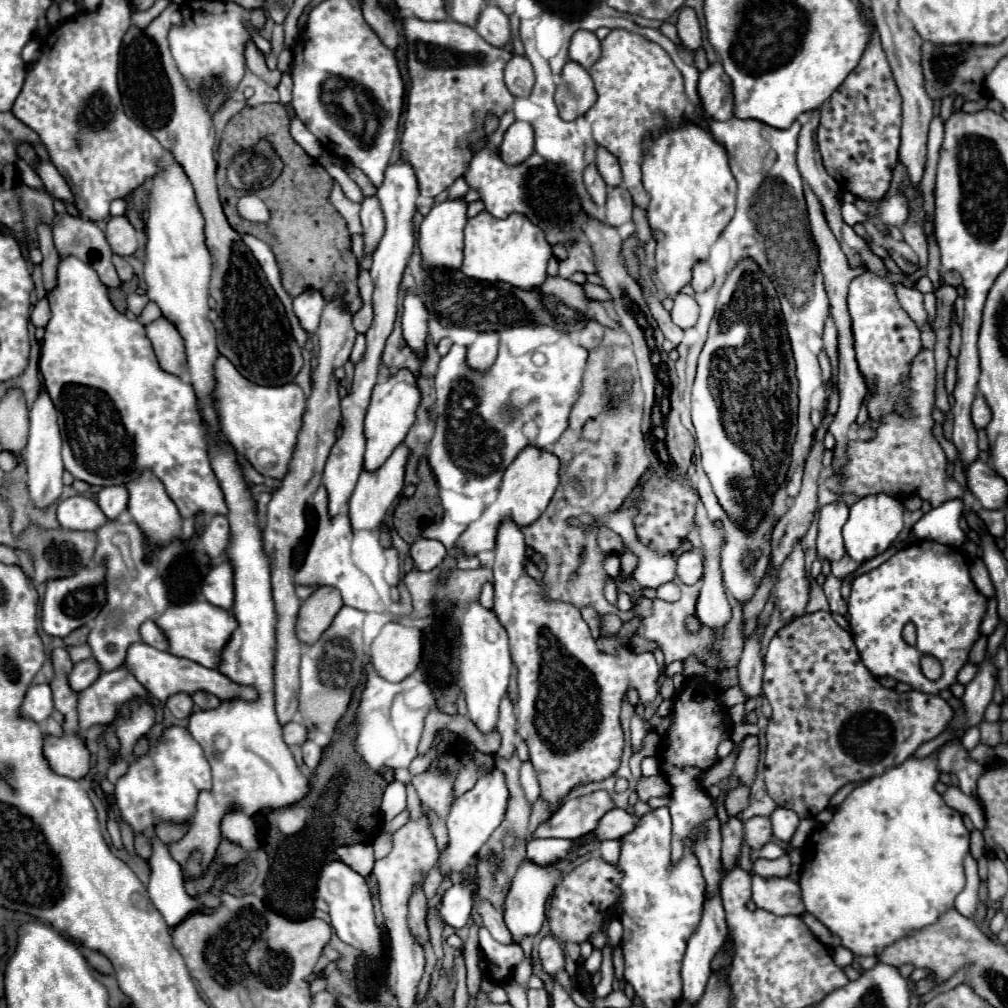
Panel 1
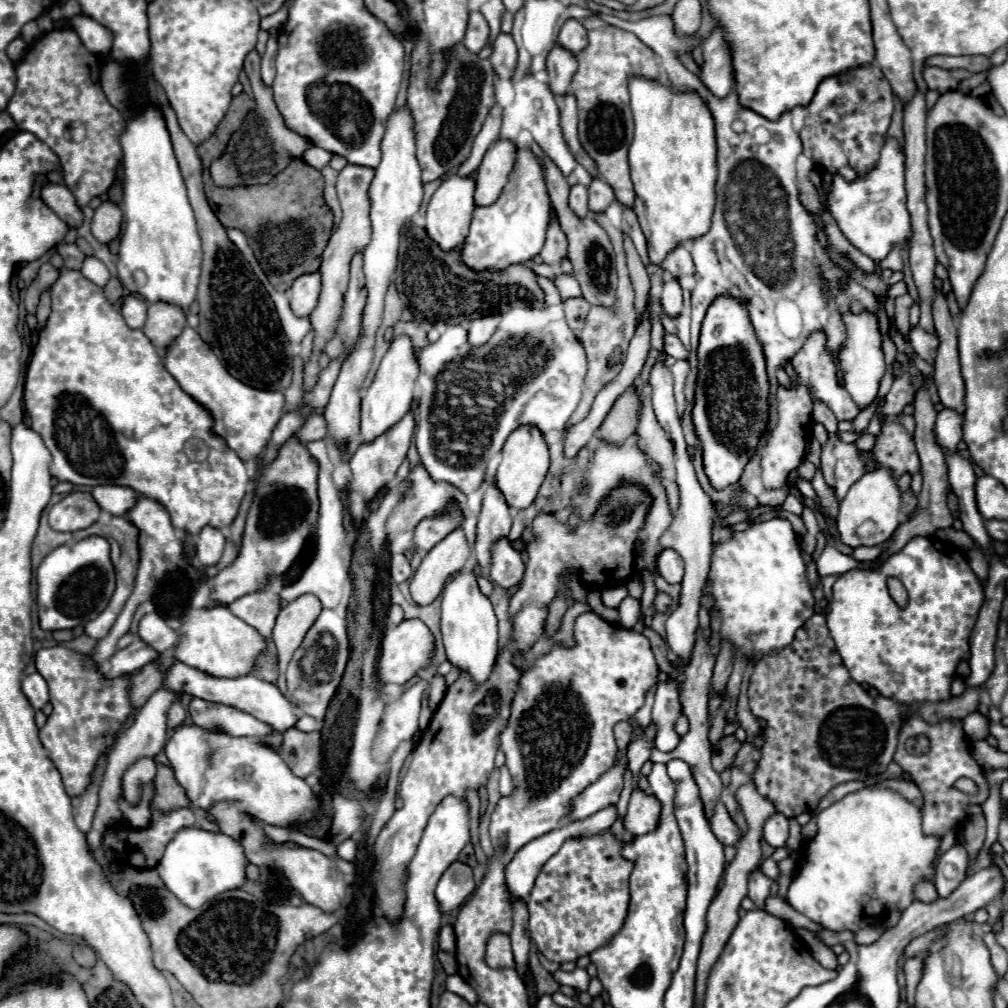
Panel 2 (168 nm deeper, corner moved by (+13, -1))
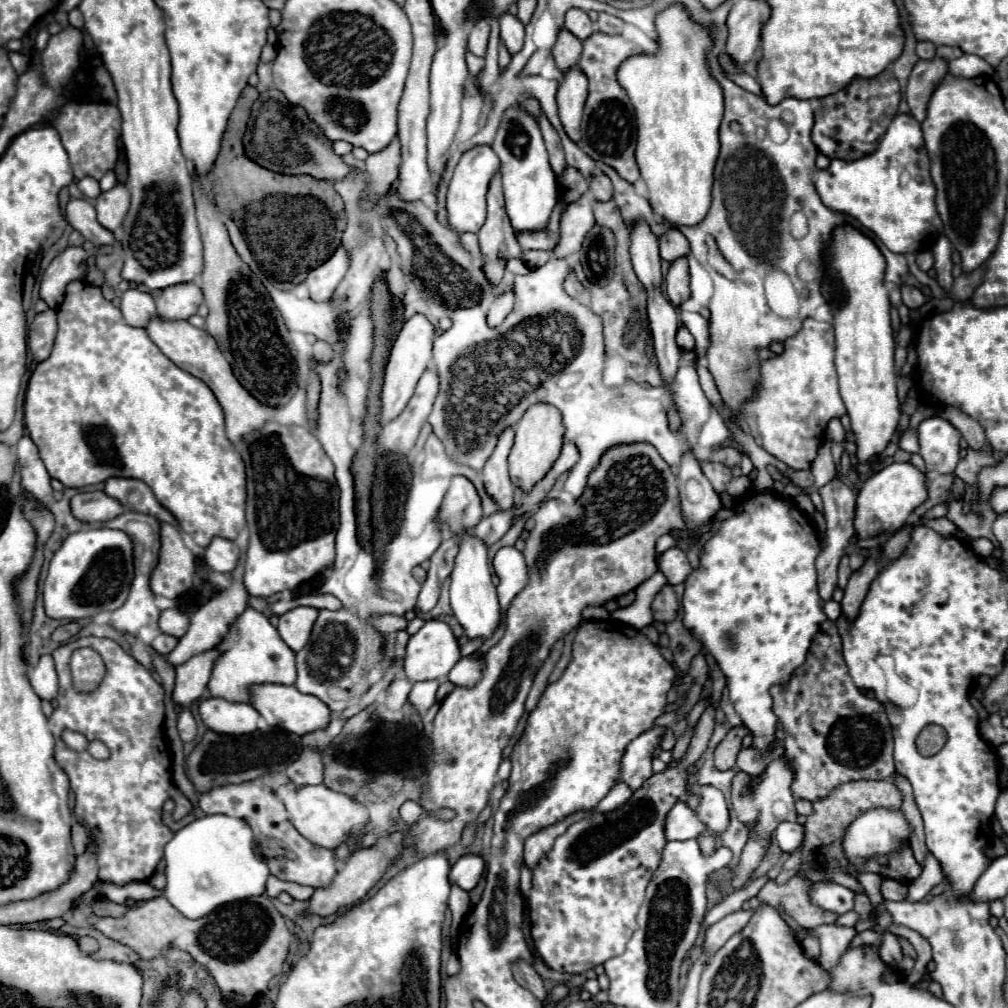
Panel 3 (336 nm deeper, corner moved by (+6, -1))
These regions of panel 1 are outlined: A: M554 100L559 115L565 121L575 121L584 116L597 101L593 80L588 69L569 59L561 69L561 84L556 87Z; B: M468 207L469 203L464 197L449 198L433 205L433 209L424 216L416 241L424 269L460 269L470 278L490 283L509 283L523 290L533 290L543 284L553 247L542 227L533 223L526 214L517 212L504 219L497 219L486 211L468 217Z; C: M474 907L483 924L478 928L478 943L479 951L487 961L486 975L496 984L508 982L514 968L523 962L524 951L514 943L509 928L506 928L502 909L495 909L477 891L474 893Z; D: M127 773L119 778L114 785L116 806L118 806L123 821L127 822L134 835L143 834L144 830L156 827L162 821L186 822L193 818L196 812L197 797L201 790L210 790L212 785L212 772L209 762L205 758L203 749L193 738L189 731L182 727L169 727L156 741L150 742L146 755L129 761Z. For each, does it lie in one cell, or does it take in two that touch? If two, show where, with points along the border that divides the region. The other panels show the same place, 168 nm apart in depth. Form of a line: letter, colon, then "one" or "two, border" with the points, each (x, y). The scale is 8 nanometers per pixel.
A: one
B: two, border (468, 217), (463, 229), (463, 256), (460, 268)
C: two, border (484, 925), (489, 933), (500, 943), (514, 944)
D: one

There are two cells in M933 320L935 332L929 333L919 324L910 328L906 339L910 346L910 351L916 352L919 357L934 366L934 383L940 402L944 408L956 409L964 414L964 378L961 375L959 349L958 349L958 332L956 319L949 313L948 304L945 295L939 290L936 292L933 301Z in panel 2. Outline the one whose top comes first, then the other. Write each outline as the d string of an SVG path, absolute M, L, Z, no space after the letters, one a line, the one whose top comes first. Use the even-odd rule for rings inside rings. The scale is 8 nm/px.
M939 290L933 301L933 320L939 342L934 360L934 383L944 408L964 414L964 378L961 375L956 319L949 313L945 295Z
M917 324L915 327L910 328L906 339L910 346L910 351L916 352L919 357L929 364L934 364L939 344L935 332L929 333Z

